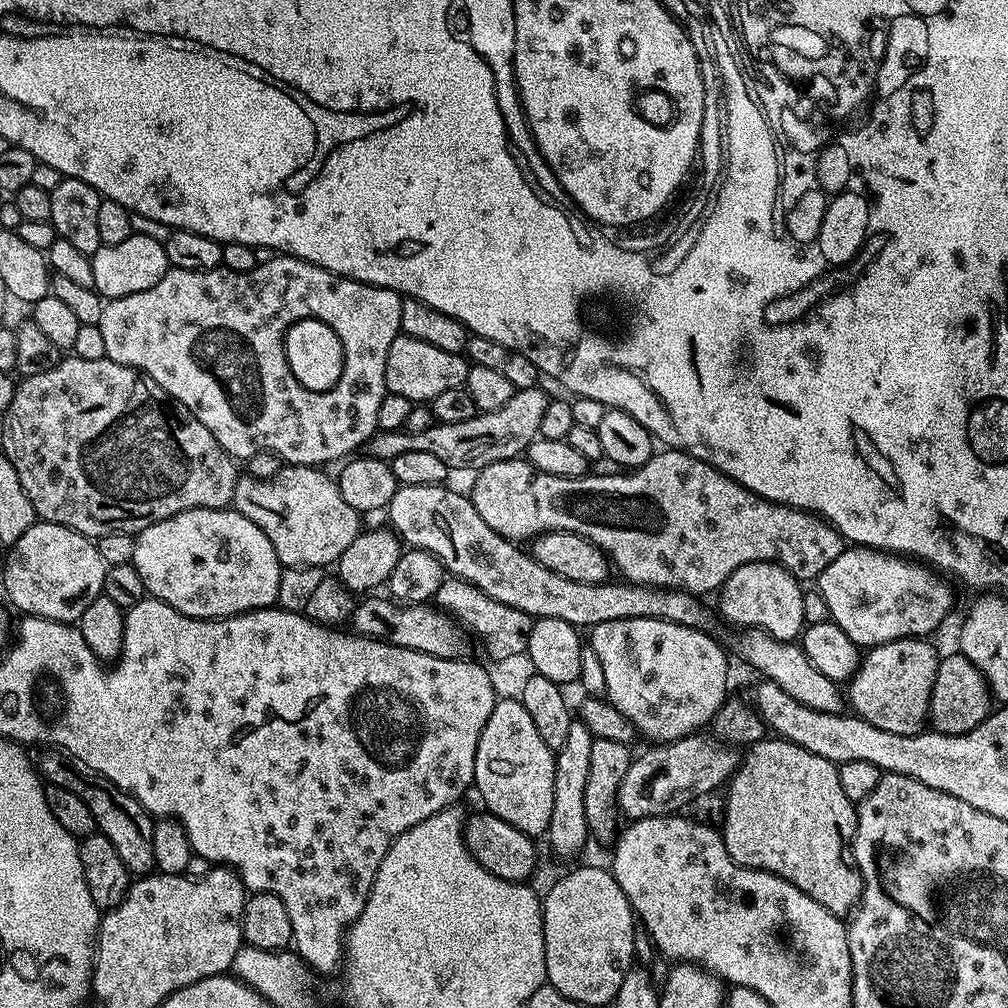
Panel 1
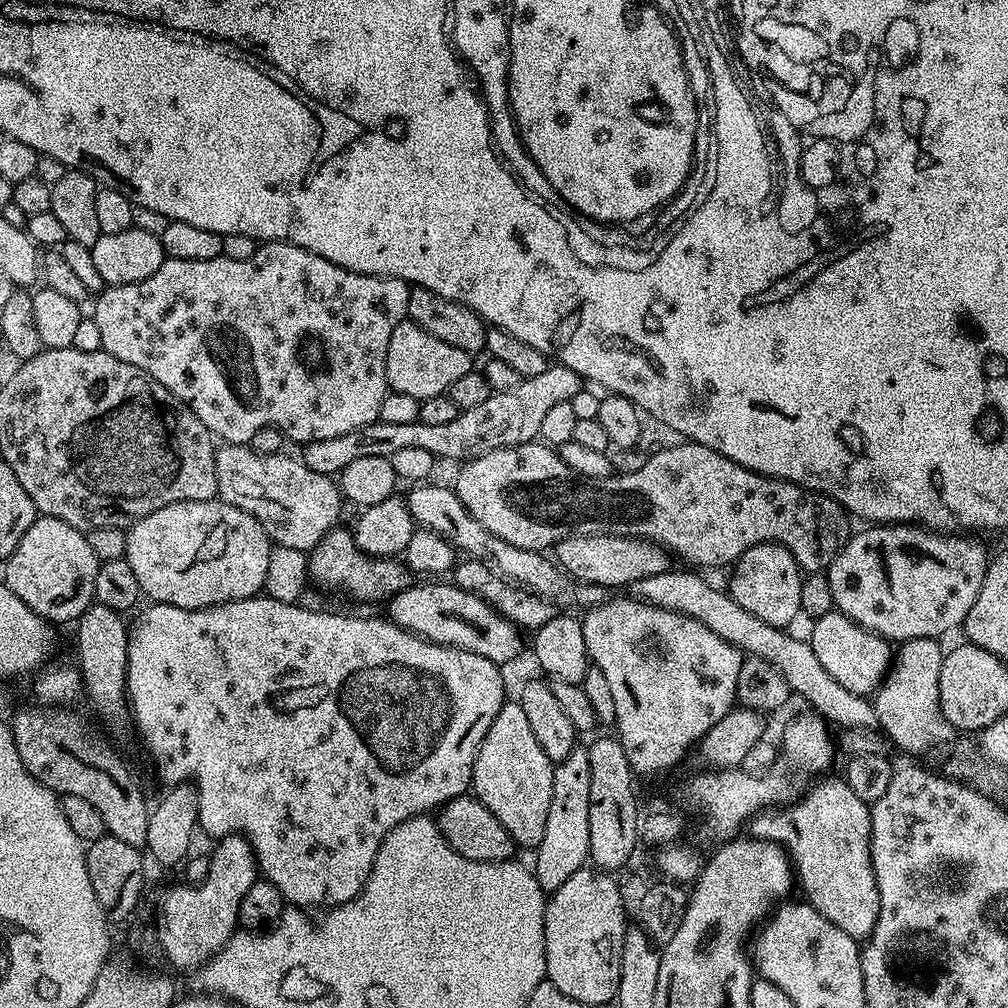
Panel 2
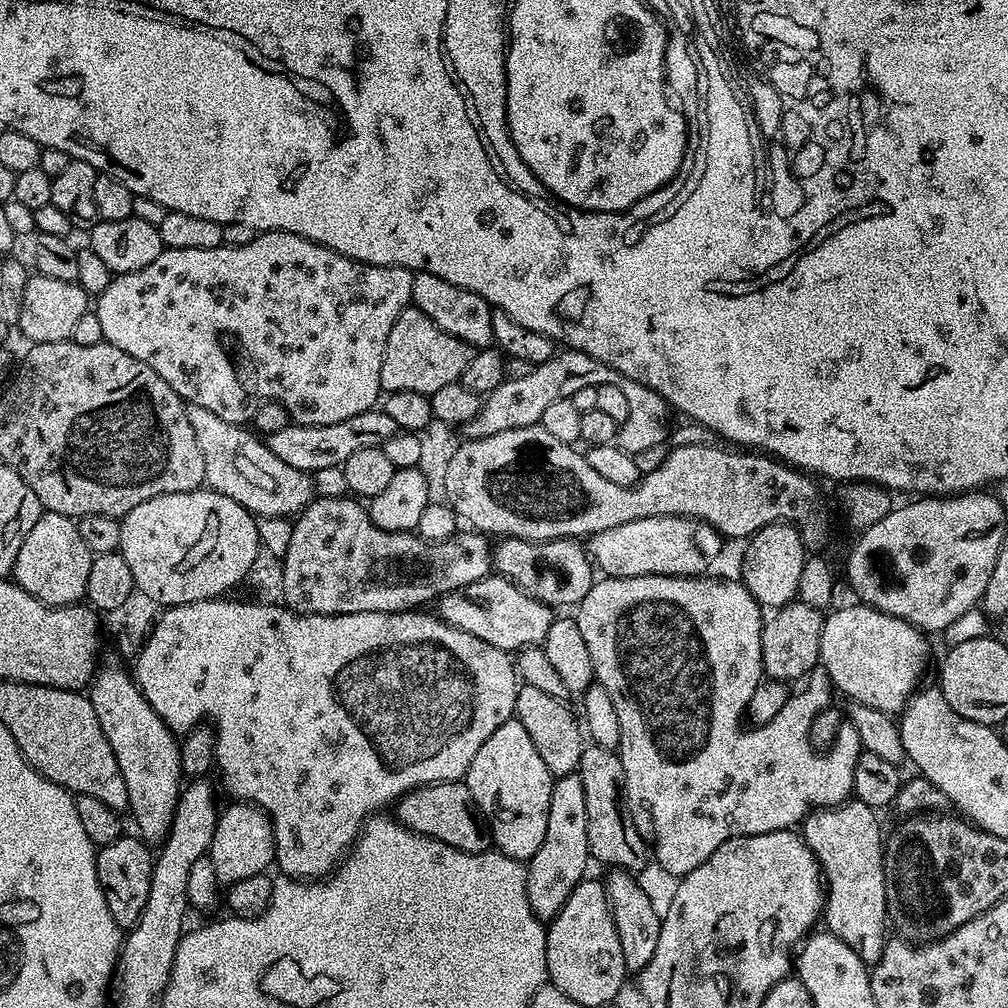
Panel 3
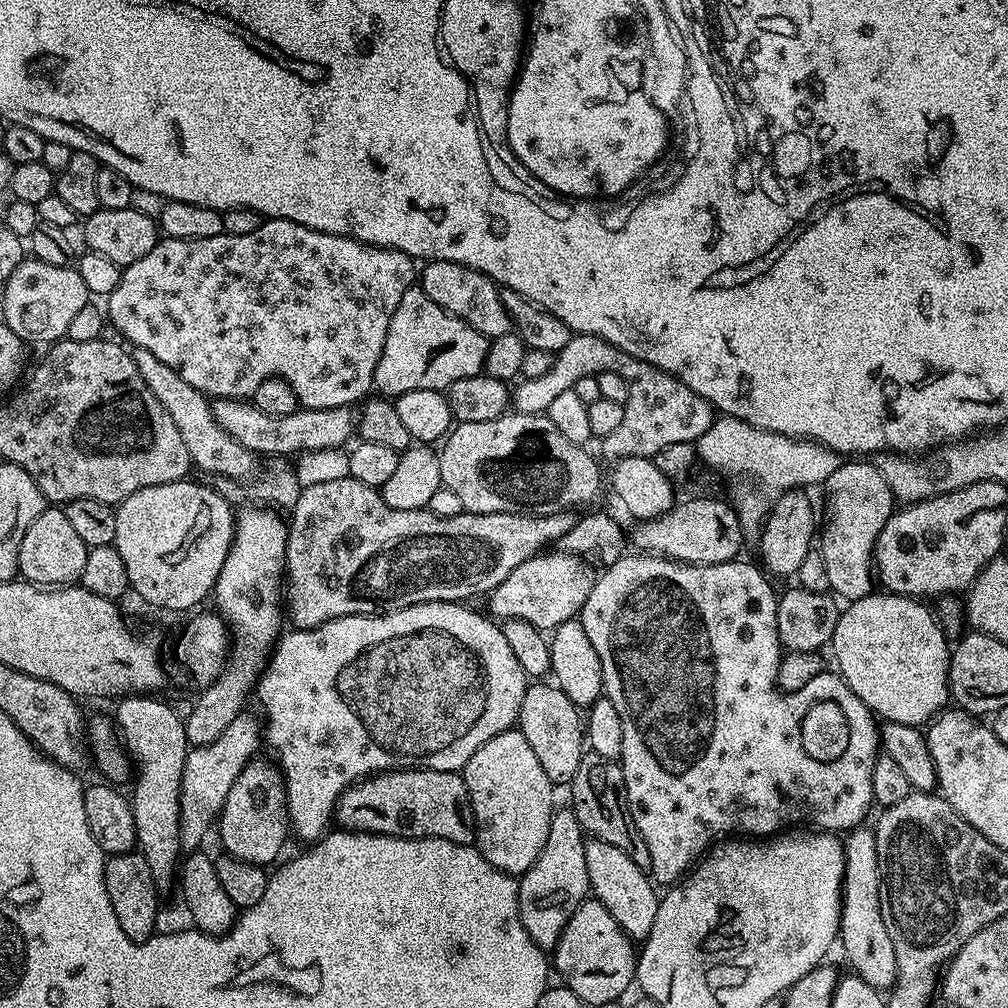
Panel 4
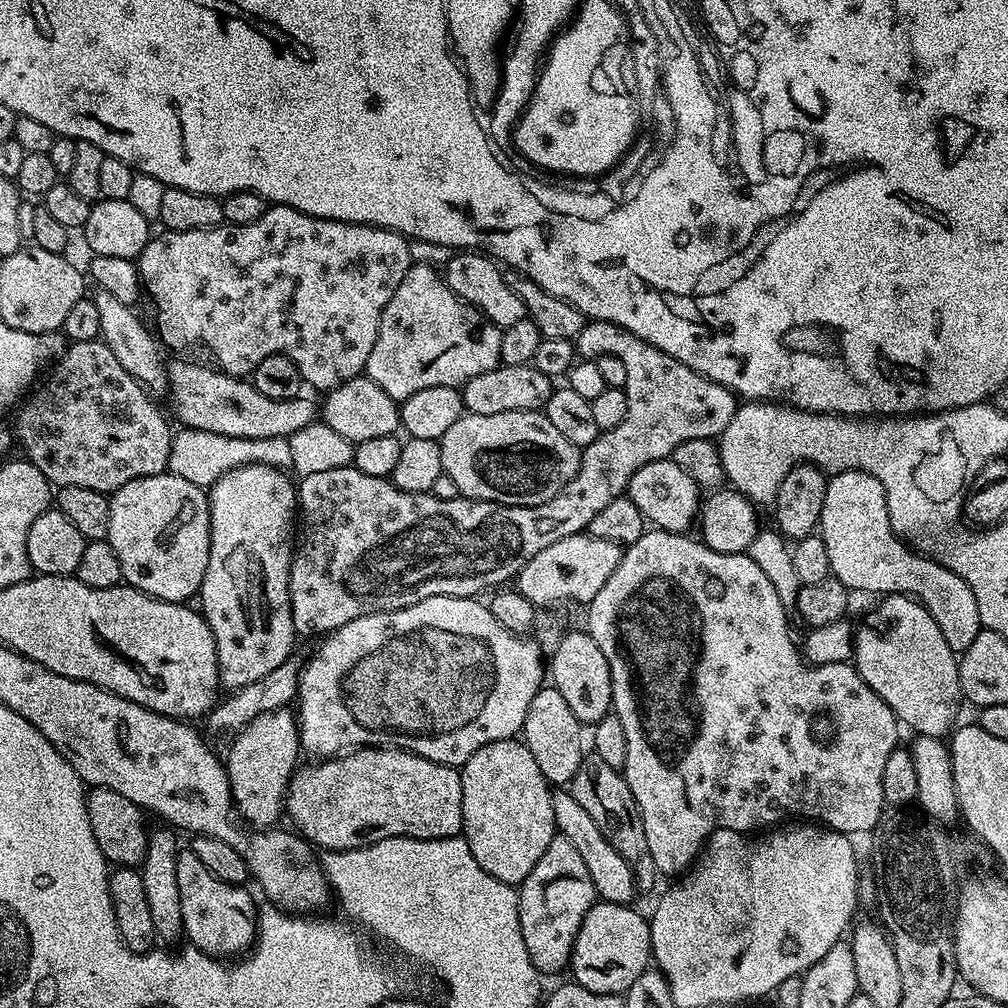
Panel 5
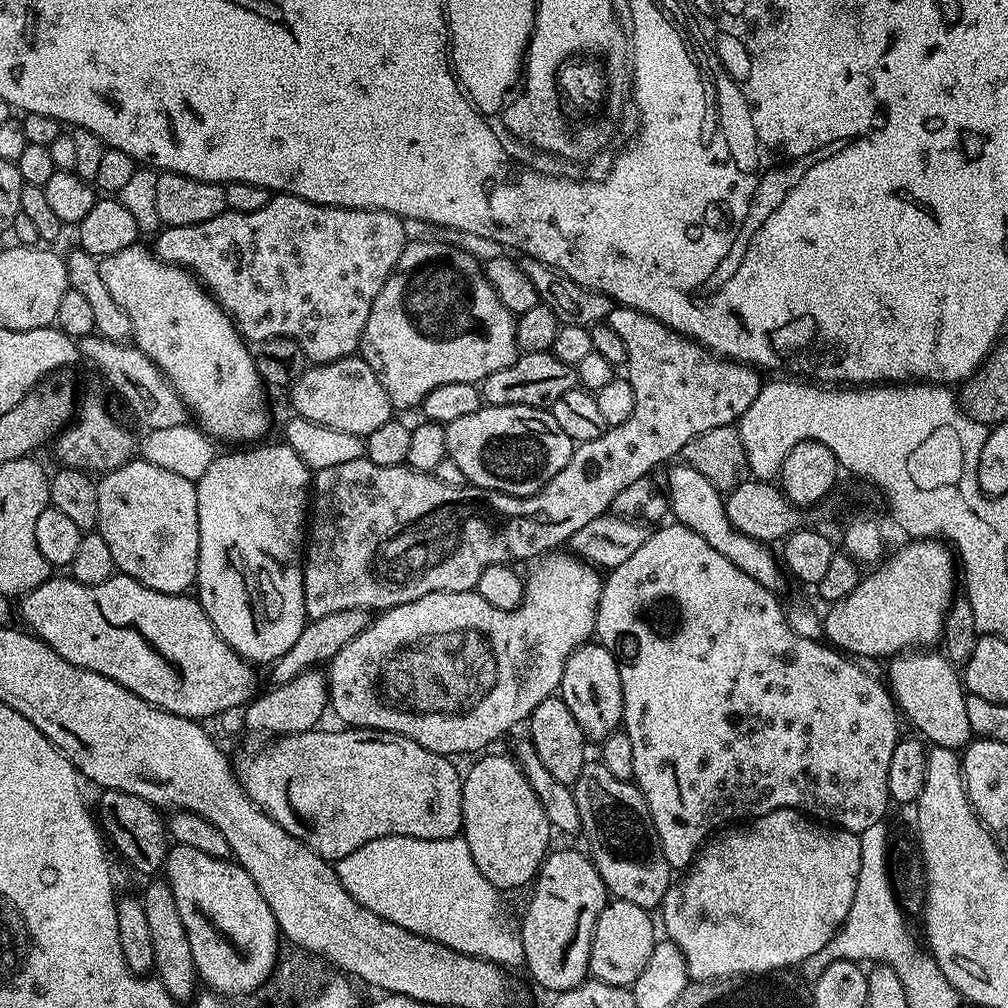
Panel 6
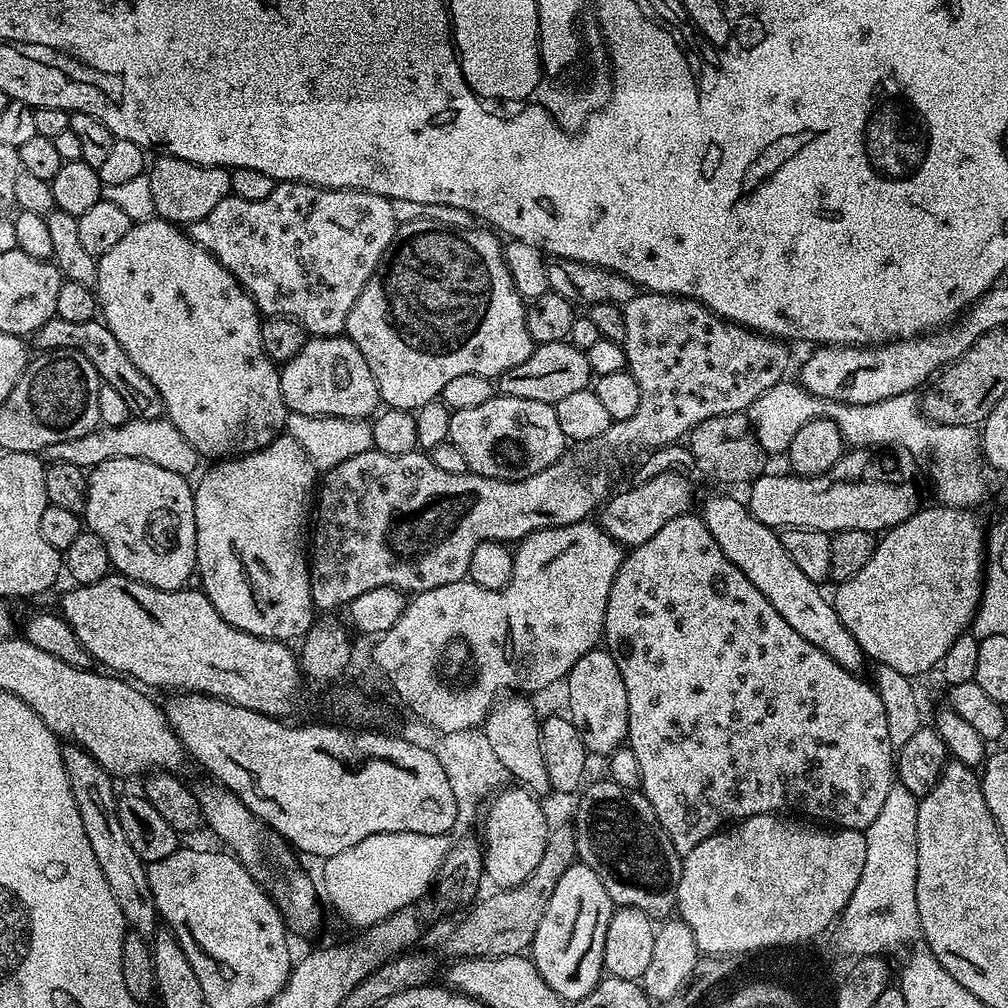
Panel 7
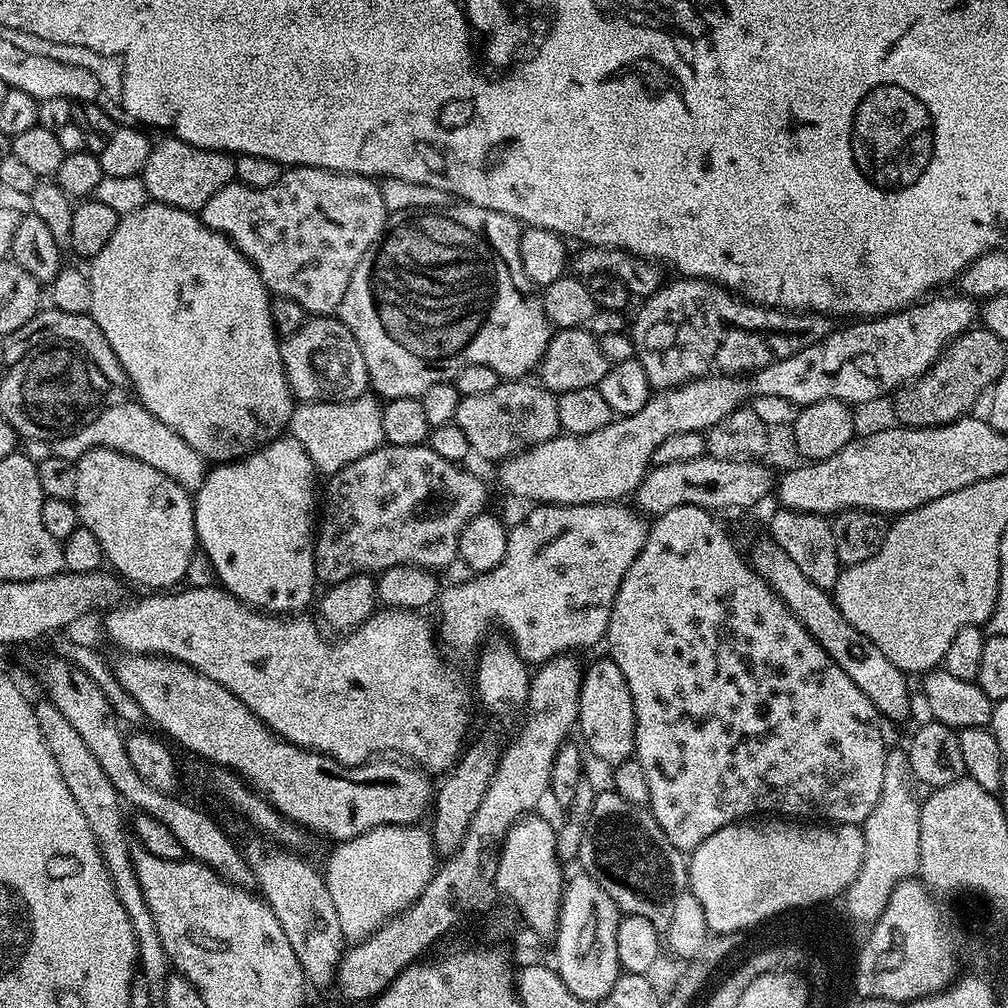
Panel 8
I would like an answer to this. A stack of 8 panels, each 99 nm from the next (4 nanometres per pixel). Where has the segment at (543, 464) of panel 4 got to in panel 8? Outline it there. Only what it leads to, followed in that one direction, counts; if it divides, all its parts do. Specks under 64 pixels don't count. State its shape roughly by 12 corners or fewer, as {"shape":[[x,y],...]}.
{"shape":[[524,378],[461,396],[477,457],[507,460],[561,431],[556,396]]}

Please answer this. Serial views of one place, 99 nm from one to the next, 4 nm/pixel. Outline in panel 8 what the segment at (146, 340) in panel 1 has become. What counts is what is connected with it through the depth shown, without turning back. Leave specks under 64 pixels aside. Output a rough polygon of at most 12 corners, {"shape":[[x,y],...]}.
{"shape":[[285,167],[198,213],[272,296],[339,309],[388,214],[375,179]]}

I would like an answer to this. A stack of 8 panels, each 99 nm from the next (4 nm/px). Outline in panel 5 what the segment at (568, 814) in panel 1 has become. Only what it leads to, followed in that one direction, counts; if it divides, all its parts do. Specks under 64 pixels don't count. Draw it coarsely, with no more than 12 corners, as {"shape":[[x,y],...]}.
{"shape":[[557,834],[519,885],[526,950],[569,967],[597,903],[590,870]]}

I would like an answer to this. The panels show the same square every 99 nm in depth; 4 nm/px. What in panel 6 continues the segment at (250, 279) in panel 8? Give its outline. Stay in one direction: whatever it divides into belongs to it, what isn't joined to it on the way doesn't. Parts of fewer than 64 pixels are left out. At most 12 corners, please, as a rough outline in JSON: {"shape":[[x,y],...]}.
{"shape":[[98,260],[131,343],[213,441],[263,441],[252,348],[193,273]]}

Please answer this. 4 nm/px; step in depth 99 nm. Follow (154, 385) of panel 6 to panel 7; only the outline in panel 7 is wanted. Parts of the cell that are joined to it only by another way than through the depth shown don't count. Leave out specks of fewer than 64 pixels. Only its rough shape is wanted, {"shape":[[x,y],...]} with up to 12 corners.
{"shape":[[54,318],[37,349],[73,348],[132,407],[159,420],[164,403],[99,319]]}

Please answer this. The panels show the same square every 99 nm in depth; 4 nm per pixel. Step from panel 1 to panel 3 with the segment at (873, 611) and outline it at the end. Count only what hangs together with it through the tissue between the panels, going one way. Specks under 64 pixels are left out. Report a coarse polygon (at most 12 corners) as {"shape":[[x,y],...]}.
{"shape":[[912,498],[863,529],[855,599],[925,634],[983,601],[1006,509]]}

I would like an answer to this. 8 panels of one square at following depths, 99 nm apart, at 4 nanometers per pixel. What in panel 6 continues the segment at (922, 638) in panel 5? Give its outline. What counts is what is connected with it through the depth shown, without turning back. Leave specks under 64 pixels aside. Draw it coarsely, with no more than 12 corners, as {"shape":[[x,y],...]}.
{"shape":[[905,650],[886,684],[929,745],[974,739],[964,681],[943,651]]}

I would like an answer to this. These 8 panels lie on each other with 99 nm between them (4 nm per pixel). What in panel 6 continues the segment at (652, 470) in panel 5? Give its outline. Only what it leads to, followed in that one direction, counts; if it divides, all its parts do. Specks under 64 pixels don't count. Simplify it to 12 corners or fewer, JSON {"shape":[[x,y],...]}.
{"shape":[[686,463],[669,470],[675,523],[779,593],[786,572],[765,541],[734,527],[725,497]]}

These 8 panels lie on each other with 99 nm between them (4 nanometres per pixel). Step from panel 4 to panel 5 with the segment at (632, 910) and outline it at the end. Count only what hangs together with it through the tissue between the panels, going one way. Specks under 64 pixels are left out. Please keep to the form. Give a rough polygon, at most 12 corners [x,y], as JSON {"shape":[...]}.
{"shape":[[571,791],[552,794],[557,833],[578,850],[597,897],[631,905],[636,873]]}

